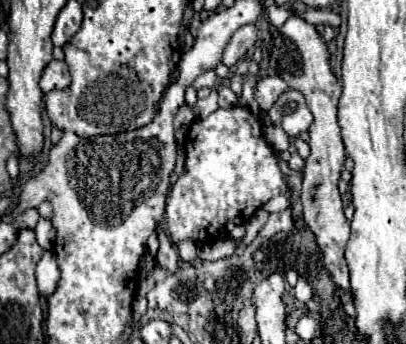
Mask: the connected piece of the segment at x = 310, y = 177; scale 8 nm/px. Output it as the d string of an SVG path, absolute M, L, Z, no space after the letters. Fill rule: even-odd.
M291 16L281 28L273 30L271 34L271 66L273 70L287 80L287 84L295 90L299 90L311 112L313 112L313 126L309 128L309 148L311 148L311 154L307 158L307 164L305 164L305 178L303 178L303 188L301 188L301 204L303 204L303 218L307 222L307 226L311 228L311 232L315 234L315 240L319 244L319 250L323 254L323 262L335 282L335 286L339 286L341 290L345 290L349 296L353 296L353 292L349 292L349 268L347 268L347 262L345 262L345 246L347 246L347 240L349 240L349 222L347 218L343 216L343 204L341 204L341 196L339 196L339 190L337 190L337 182L339 182L339 176L341 176L341 170L343 170L343 162L347 158L345 154L345 146L343 146L343 140L341 140L341 128L339 128L339 122L337 122L337 100L341 96L341 88L337 84L337 78L333 76L331 68L329 68L329 52L327 52L327 46L323 42L323 38L315 32L315 26L303 22L301 18L295 18Z

